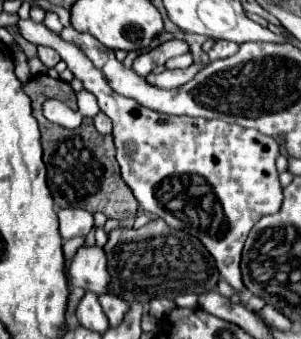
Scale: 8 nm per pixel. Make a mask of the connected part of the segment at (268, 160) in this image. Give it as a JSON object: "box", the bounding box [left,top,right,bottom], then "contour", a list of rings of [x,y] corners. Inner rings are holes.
{"box":[18,19,282,297],"contour":[[[20,19],[18,31],[26,41],[34,45],[52,47],[56,53],[60,53],[62,61],[68,65],[74,77],[84,83],[84,89],[98,97],[98,105],[102,113],[106,113],[114,123],[112,135],[114,135],[114,143],[118,149],[116,159],[122,167],[122,179],[132,189],[140,207],[164,219],[170,227],[182,229],[198,237],[202,245],[208,249],[208,253],[214,257],[216,269],[222,275],[222,279],[226,279],[234,287],[236,295],[242,297],[246,289],[244,289],[242,275],[240,275],[240,253],[242,253],[246,235],[260,217],[276,213],[282,205],[282,187],[278,183],[278,171],[274,165],[276,157],[280,155],[276,141],[254,129],[246,129],[240,125],[228,125],[218,119],[178,117],[178,115],[166,115],[166,113],[146,109],[138,105],[134,99],[122,97],[120,93],[110,89],[104,73],[96,69],[90,63],[90,59],[74,43],[62,41],[62,37],[50,31],[46,25],[34,23],[32,19]]]}

